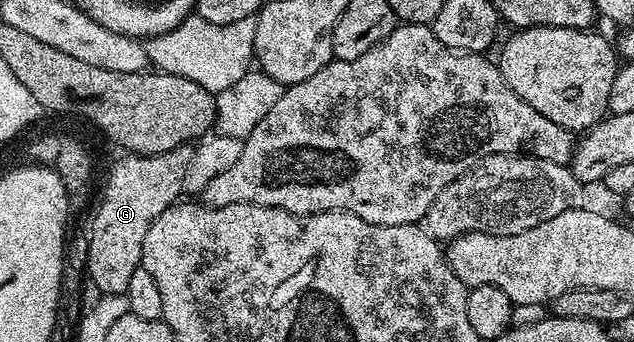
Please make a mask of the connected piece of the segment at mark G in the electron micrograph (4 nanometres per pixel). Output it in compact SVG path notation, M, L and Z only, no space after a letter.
M182 144L159 156L123 155L123 160L110 172L102 188L102 201L94 212L88 239L88 264L92 269L106 268L118 285L125 287L131 271L140 266L140 253L144 250L144 234L148 226L164 214L184 192L184 174L192 162L193 147Z

